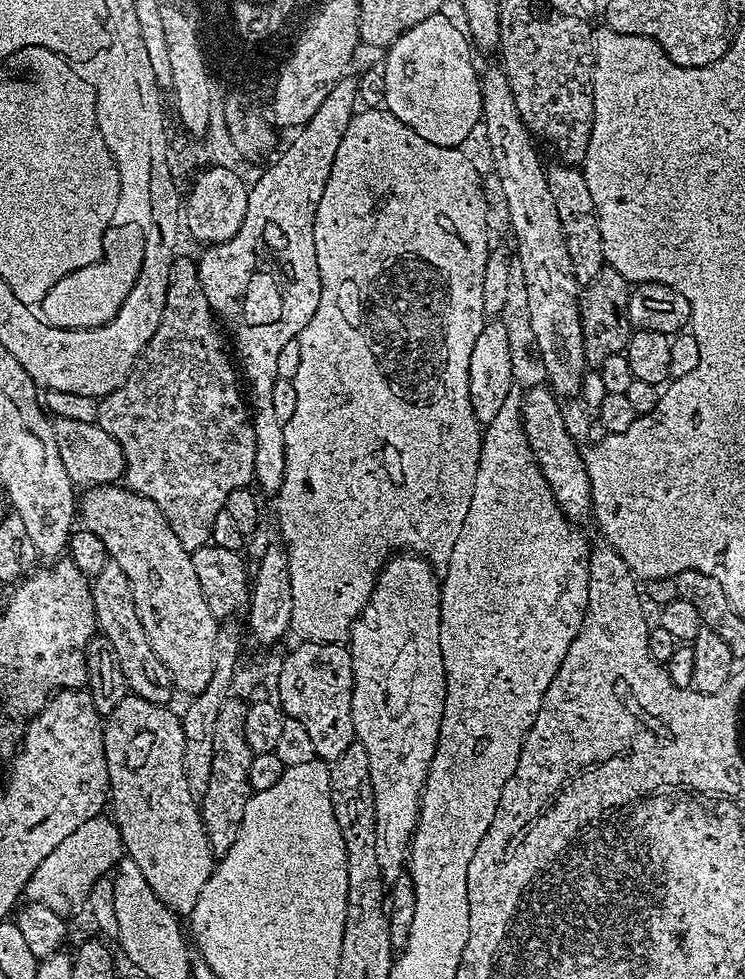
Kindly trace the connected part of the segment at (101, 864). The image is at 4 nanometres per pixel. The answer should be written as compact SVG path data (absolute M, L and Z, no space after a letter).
M101 814L92 820L76 824L74 834L62 838L62 842L58 842L58 846L50 854L50 858L46 858L42 866L38 866L35 874L38 878L38 894L56 900L60 900L64 894L72 898L78 892L78 886L84 886L85 890L91 893L96 888L95 884L104 875L107 877L124 855L124 843L115 819Z

